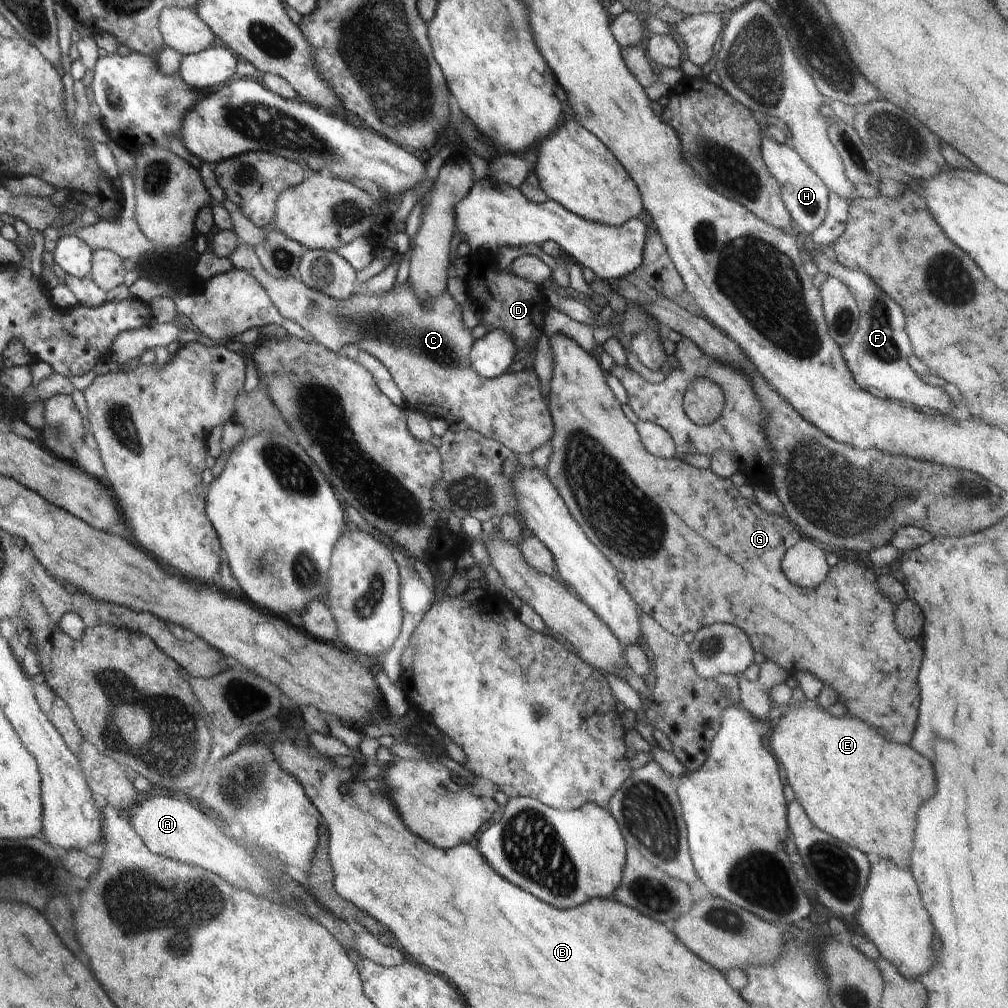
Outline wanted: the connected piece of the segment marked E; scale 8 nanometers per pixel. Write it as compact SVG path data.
M807 702L804 707L794 709L785 716L776 710L768 732L768 747L772 748L774 756L784 766L796 800L802 804L812 824L816 824L820 830L846 844L852 844L854 848L860 848L864 854L870 852L908 868L918 808L924 804L924 800L930 800L936 794L936 774L932 764L910 746L886 742L862 720L832 718L816 706L818 703Z

